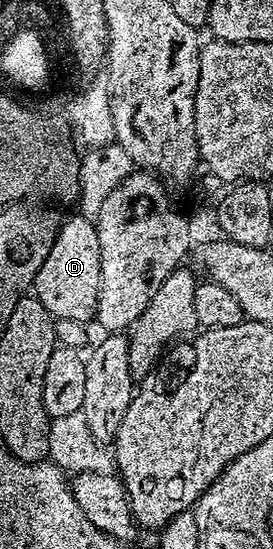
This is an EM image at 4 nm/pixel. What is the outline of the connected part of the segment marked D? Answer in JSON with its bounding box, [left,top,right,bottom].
[34,216,101,323]

